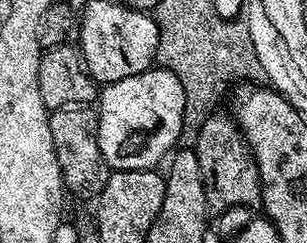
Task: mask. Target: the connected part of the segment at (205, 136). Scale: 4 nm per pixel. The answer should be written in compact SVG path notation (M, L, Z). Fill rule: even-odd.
M214 111L203 123L196 143L199 175L203 175L203 191L207 191L210 214L237 209L248 201L256 202L261 195L261 176L249 144L241 133L241 126L228 112ZM229 116L229 117L228 117Z

